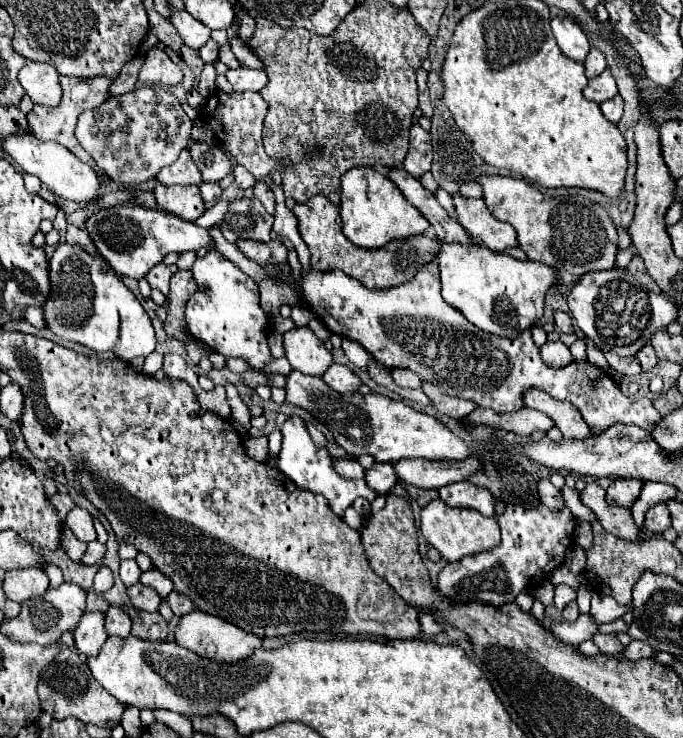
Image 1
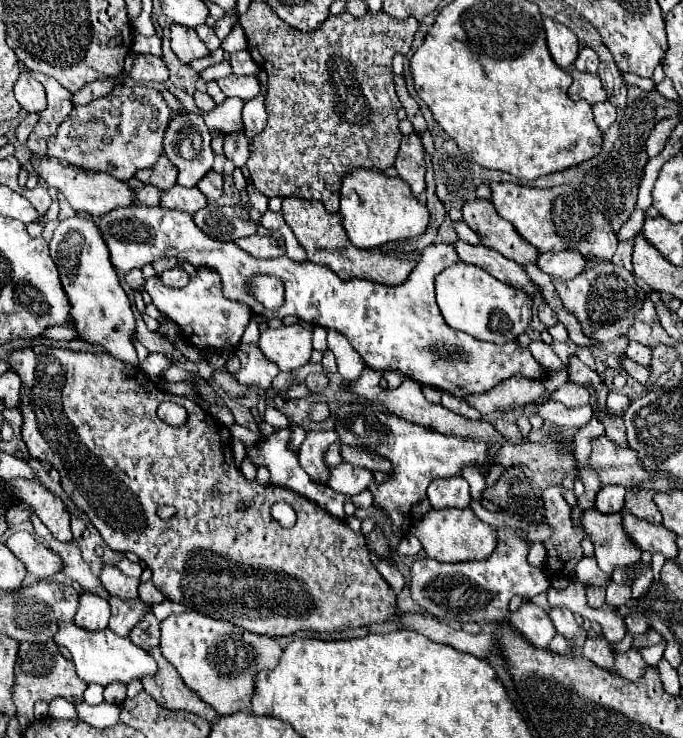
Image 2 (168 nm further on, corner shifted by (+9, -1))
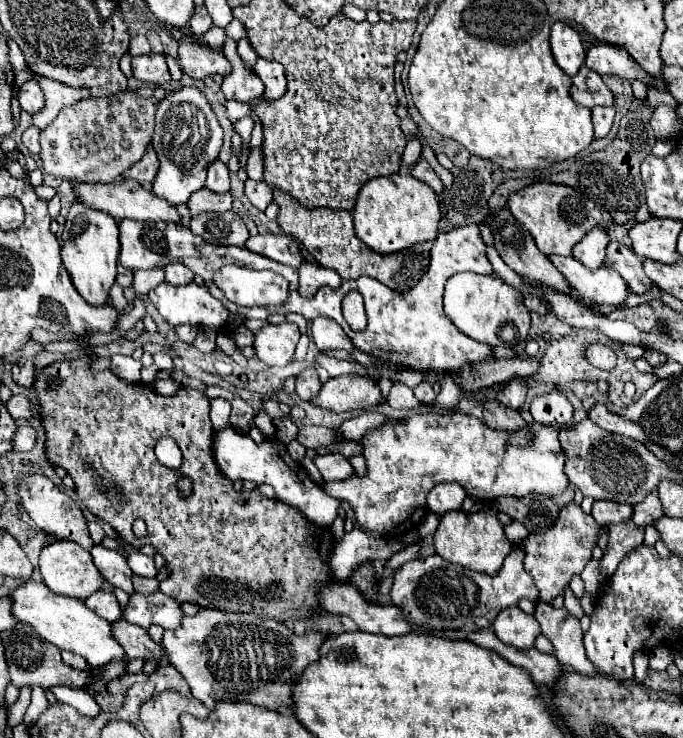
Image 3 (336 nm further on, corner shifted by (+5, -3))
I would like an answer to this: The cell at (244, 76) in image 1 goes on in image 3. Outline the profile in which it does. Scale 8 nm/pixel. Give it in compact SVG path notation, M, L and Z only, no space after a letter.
M226 35L224 55L232 65L232 73L224 77L222 81L222 93L226 99L236 101L250 101L254 97L260 97L264 91L264 83L258 75L244 69L242 59L237 52L237 44Z

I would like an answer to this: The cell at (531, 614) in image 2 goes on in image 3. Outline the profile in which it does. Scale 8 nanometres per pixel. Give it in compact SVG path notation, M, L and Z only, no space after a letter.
M520 607L502 609L502 613L498 613L498 619L494 619L492 629L504 645L512 645L516 649L534 647L534 641L540 635L534 617L526 615Z

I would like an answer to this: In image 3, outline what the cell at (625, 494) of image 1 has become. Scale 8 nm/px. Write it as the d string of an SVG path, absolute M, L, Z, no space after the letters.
M594 501L592 517L598 521L598 525L622 523L632 517L632 507L626 503L614 503L614 501Z

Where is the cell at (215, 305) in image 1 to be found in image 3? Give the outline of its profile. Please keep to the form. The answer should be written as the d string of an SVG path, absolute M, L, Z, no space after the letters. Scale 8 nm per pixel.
M160 283L158 287L154 287L148 293L150 301L154 303L154 307L160 311L160 315L170 323L170 325L196 325L196 327L212 327L212 329L222 329L228 321L228 309L210 295L206 285L182 285L182 287L174 287L170 283Z

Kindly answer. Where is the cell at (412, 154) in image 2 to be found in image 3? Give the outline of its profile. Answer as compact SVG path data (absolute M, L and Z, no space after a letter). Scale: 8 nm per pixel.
M420 159L420 161L414 165L412 175L414 175L416 179L424 181L426 185L430 185L438 195L442 193L442 181L440 181L440 177L434 173L434 169L428 165L428 161L426 161L426 159Z

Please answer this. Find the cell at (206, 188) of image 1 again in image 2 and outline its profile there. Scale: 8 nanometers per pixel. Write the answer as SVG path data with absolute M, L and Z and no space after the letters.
M210 171L204 179L198 181L196 187L198 187L198 189L206 195L206 199L212 203L212 201L216 201L216 199L222 195L222 175L216 173L216 171Z

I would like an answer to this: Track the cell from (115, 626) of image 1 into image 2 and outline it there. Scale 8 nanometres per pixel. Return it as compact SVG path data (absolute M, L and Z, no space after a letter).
M108 597L108 603L112 611L108 629L120 637L128 637L130 627L134 627L140 619L144 619L146 613L150 613L150 605L144 605L140 599L124 601L116 597Z

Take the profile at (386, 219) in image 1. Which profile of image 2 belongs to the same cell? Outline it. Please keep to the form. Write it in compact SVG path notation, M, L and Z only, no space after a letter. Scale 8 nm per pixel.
M358 169L346 173L340 187L342 227L356 247L372 249L388 241L422 235L428 225L428 209L410 191L400 177L386 177L376 169Z

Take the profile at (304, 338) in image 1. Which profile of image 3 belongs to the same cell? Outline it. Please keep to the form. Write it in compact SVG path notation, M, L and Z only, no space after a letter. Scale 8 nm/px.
M280 323L280 325L264 325L258 333L254 333L254 349L260 361L270 367L284 367L292 363L294 349L300 339L300 331L296 323Z

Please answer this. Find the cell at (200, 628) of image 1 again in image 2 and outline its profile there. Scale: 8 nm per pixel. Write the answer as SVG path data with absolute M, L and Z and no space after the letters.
M196 611L170 615L160 623L160 633L162 653L176 667L182 681L222 715L246 711L246 707L250 707L250 695L254 693L254 675L258 669L276 667L282 655L276 639L250 633Z

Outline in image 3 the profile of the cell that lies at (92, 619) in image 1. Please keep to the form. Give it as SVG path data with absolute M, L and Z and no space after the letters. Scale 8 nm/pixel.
M98 591L90 597L84 599L84 603L102 619L106 621L118 621L120 615L122 615L122 609L118 605L118 599L114 597L114 593L104 593L104 591Z

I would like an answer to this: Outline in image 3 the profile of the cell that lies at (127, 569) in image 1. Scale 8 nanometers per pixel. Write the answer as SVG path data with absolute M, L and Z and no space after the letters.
M134 549L134 551L128 555L128 565L130 565L130 569L132 569L136 575L140 575L140 577L156 577L156 575L158 575L158 569L156 569L156 565L154 565L154 559L142 555L138 549Z

